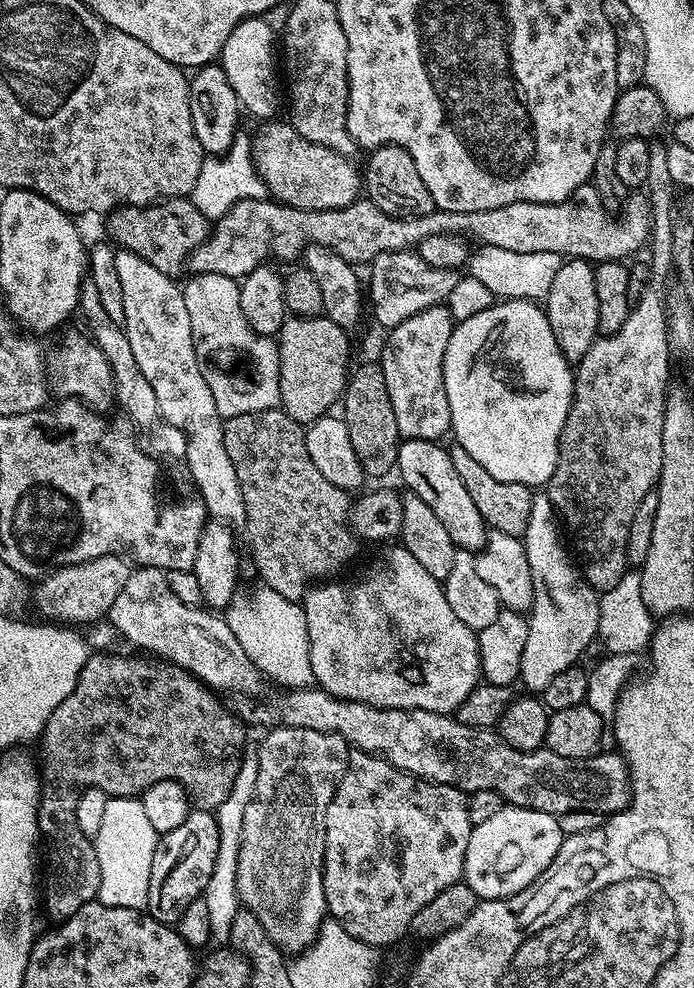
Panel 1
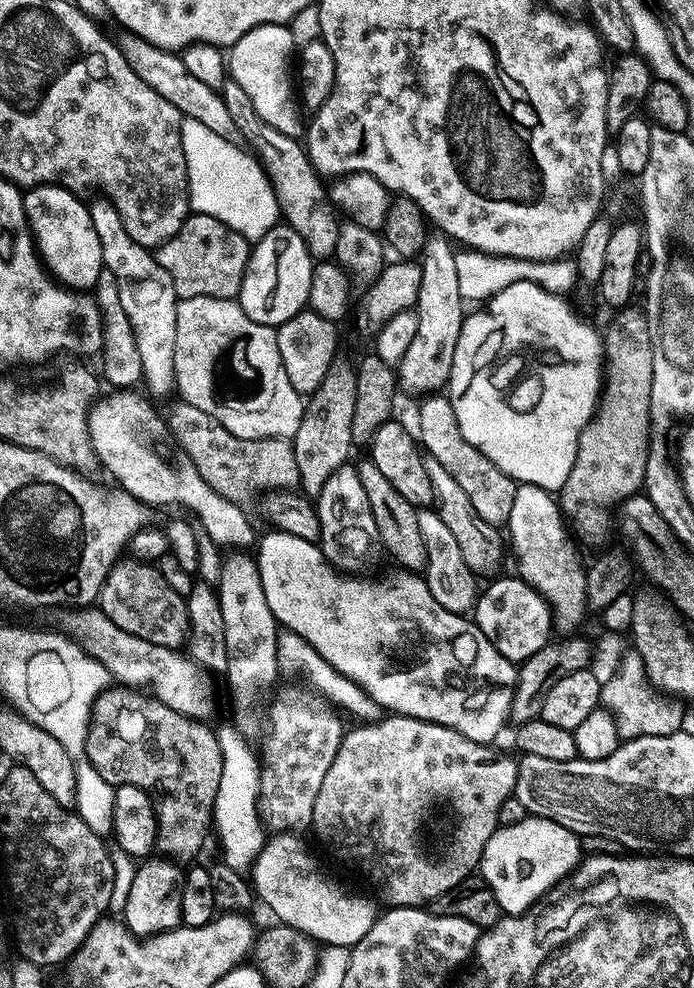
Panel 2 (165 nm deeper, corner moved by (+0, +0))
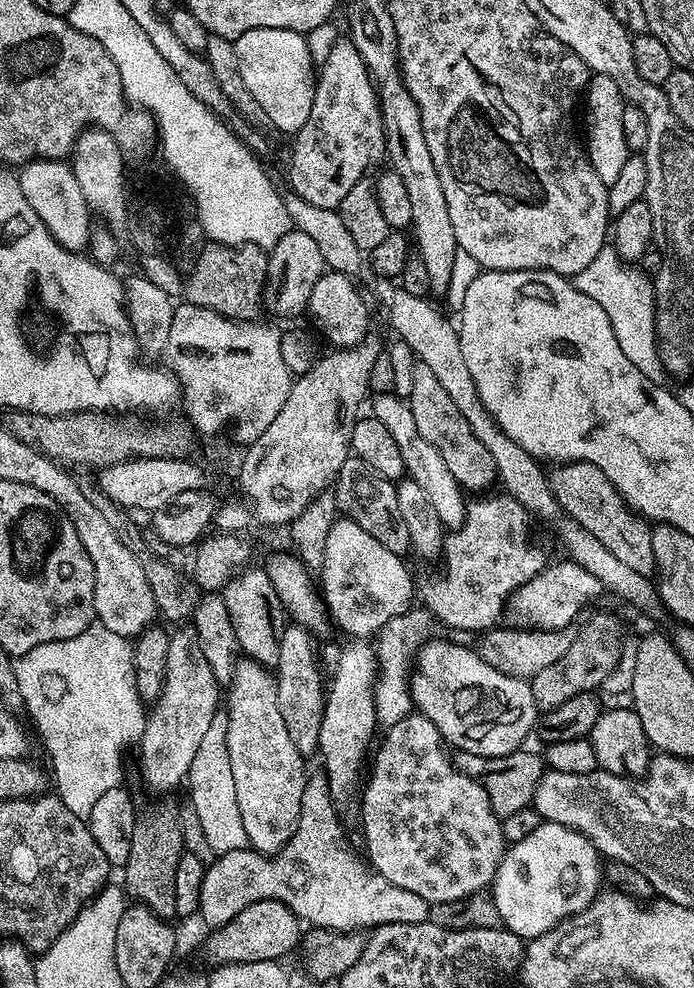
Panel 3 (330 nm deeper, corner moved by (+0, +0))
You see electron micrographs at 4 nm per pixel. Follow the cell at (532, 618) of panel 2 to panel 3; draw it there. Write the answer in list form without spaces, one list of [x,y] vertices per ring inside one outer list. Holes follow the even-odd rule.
[[[561,560],[561,564],[549,563],[509,598],[506,616],[507,619],[512,619],[509,621],[515,627],[545,632],[555,628],[567,628],[577,623],[576,615],[587,604],[594,603],[602,596],[600,583],[598,578],[594,578],[594,574],[582,570],[582,566],[578,566],[573,560]]]

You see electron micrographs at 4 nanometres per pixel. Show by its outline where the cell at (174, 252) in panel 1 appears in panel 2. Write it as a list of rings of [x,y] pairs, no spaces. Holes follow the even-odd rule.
[[[198,212],[188,215],[184,220],[184,225],[178,230],[178,234],[174,234],[174,238],[170,238],[155,249],[154,255],[158,266],[162,266],[162,270],[166,270],[166,274],[170,274],[170,278],[174,282],[174,290],[180,300],[202,298],[203,296],[236,300],[239,297],[242,278],[248,265],[250,244],[242,234],[238,234],[222,222],[218,222],[218,218],[210,218],[206,214]]]

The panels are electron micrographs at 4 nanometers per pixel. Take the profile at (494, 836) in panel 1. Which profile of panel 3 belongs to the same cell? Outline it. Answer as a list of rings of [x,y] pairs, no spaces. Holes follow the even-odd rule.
[[[542,822],[522,842],[508,844],[496,878],[490,885],[490,895],[498,906],[501,925],[507,931],[518,934],[525,941],[559,928],[565,920],[586,910],[602,891],[602,857],[581,832],[570,830],[561,824]]]

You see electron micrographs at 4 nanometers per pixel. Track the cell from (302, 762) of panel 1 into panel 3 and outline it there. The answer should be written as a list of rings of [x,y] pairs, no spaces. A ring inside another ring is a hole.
[[[289,623],[288,629],[280,632],[278,642],[278,662],[275,666],[276,693],[278,694],[278,710],[282,710],[282,722],[286,722],[286,730],[294,742],[294,746],[301,756],[311,757],[320,746],[320,727],[322,726],[322,714],[324,713],[324,701],[326,699],[326,684],[320,681],[320,672],[316,669],[316,648],[312,645],[313,633],[300,624]]]

